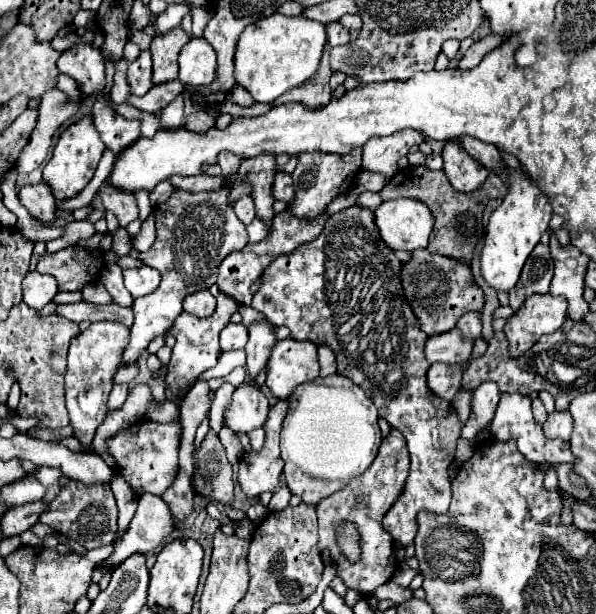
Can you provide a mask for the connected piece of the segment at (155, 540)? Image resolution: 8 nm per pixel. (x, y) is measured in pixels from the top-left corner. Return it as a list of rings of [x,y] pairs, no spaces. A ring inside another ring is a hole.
[[[141,495],[139,501],[137,501],[137,511],[135,511],[135,515],[133,515],[127,531],[121,535],[119,541],[113,543],[115,549],[113,549],[111,557],[105,559],[101,565],[95,567],[95,571],[93,571],[93,583],[99,583],[105,575],[111,575],[113,569],[115,569],[127,555],[131,555],[131,553],[135,553],[135,551],[149,553],[149,551],[153,551],[155,547],[159,547],[159,545],[163,543],[163,539],[167,539],[167,537],[173,533],[173,529],[175,529],[175,517],[173,517],[169,505],[167,505],[161,497],[157,497],[157,495]]]

